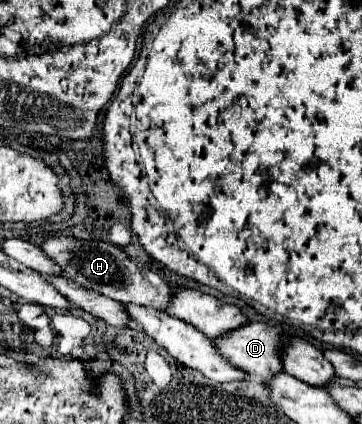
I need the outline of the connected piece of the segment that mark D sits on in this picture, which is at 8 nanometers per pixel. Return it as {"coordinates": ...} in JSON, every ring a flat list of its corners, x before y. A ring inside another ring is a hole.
{"coordinates":[[247,322,241,328,235,328,231,332,221,334,219,338,213,338,211,342,219,350,219,354,223,354,223,358,227,358,227,362,231,366,247,372,249,376,257,376,257,380,259,380,259,376,271,376,271,374,283,371,279,354,277,354,279,334,281,334,281,328,269,326,265,322]]}

